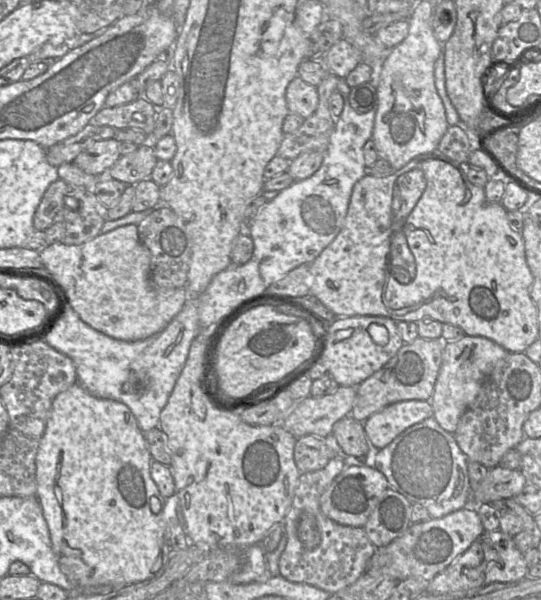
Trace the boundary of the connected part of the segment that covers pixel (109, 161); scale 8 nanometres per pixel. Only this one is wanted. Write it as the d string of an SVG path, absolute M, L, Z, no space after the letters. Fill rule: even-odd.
M107 139L94 142L74 159L73 163L85 173L93 176L106 176L107 171L119 160L120 143L116 139Z

